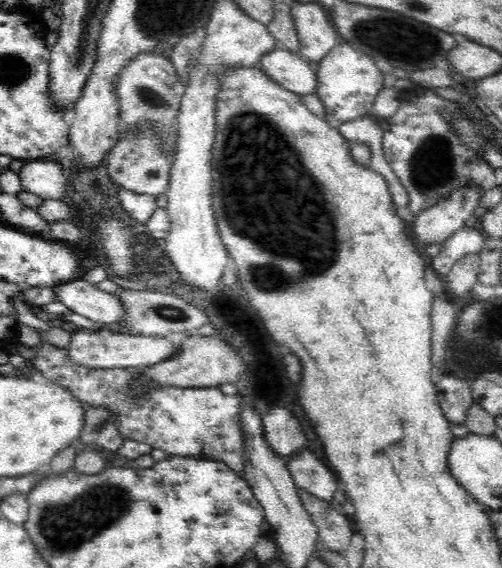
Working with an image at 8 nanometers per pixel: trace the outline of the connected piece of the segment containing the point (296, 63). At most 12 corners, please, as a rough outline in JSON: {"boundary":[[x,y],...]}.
{"boundary":[[278,47],[257,66],[288,91],[316,92],[316,73]]}

